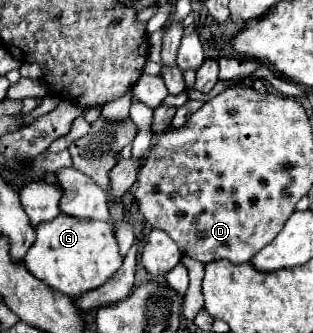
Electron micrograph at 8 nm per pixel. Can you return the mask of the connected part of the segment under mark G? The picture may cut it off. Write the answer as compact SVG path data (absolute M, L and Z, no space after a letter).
M59 214L57 218L35 228L35 242L25 254L23 262L29 272L41 278L45 284L75 298L101 286L111 274L119 270L123 258L119 256L117 240L109 222L93 222Z

